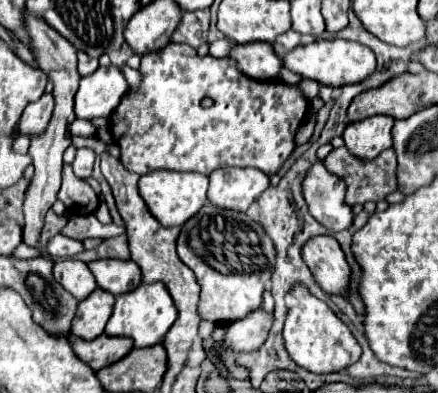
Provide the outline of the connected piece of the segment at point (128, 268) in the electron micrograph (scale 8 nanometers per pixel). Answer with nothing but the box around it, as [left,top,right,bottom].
[88,260,142,296]

